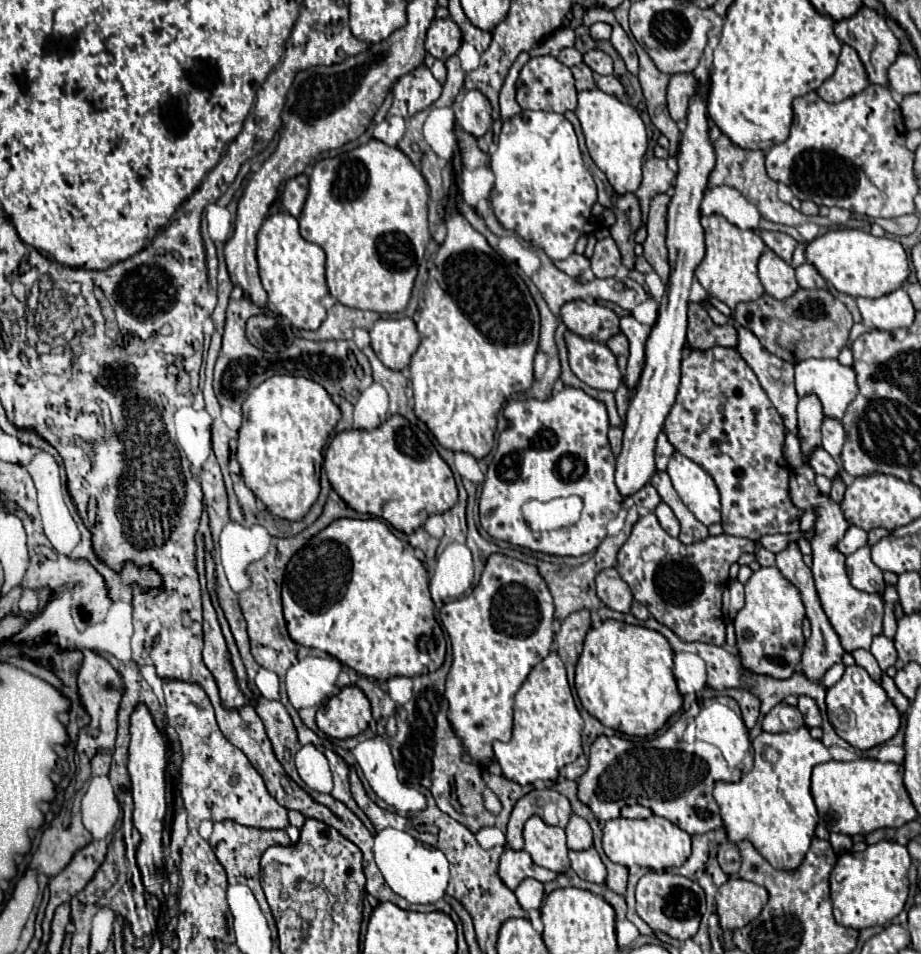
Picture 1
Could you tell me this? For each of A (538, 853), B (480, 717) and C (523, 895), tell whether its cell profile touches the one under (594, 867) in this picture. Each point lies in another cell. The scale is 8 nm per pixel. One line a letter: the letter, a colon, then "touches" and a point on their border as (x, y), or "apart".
A: touches (569, 859)
B: apart
C: apart

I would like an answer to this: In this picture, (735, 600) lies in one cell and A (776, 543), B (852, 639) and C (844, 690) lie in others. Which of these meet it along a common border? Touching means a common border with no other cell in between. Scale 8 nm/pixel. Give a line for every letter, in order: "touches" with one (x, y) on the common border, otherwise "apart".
A: apart
B: apart
C: apart

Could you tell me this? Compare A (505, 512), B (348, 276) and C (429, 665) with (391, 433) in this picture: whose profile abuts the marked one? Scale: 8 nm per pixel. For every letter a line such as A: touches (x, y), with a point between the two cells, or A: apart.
A: apart
B: apart
C: touches (382, 520)

